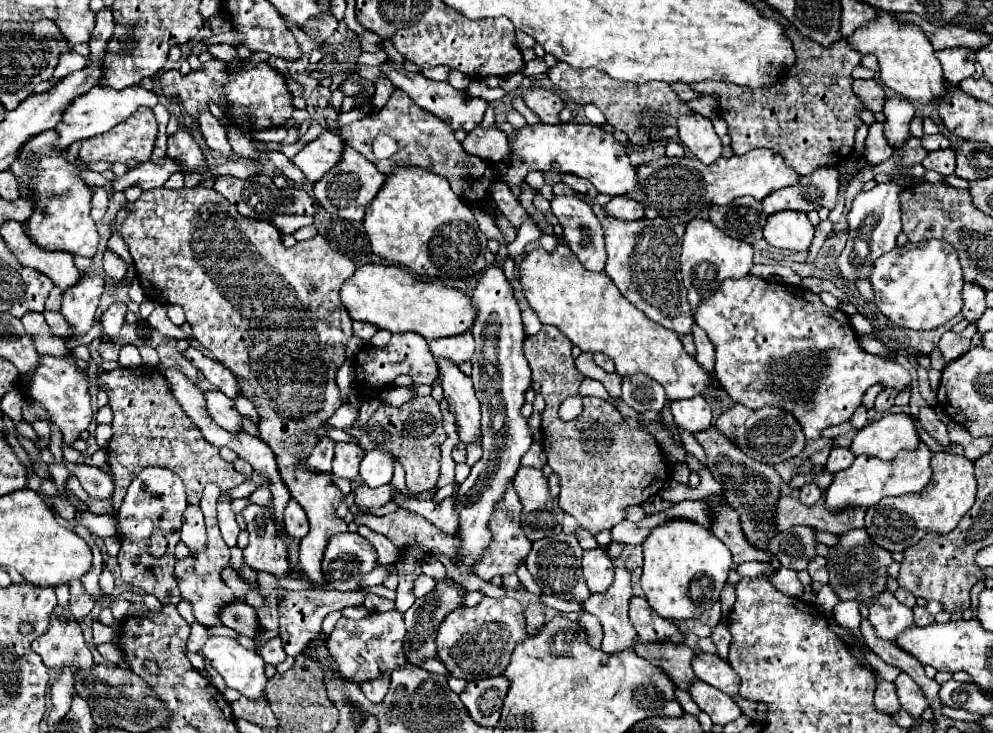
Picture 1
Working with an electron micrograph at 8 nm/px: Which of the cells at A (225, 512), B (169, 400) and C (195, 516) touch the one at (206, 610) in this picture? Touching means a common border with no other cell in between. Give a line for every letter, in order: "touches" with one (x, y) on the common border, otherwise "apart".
A: touches (218, 523)
B: touches (205, 487)
C: touches (206, 531)

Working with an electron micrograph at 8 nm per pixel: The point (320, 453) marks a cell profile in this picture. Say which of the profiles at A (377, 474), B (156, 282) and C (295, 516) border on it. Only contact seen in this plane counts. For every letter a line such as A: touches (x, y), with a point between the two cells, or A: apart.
A: apart
B: touches (307, 457)
C: apart

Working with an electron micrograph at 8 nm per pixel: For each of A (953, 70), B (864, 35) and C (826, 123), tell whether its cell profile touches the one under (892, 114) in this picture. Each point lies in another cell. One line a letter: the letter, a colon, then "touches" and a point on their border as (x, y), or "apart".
A: apart
B: touches (903, 97)
C: apart

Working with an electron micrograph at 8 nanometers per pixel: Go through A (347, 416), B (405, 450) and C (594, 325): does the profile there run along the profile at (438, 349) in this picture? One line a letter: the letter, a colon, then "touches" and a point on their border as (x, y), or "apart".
A: apart
B: apart
C: apart

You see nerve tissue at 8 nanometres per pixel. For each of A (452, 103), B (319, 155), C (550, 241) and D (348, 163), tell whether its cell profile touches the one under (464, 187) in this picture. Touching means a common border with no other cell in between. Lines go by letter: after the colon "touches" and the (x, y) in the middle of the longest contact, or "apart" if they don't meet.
A: touches (426, 110)
B: touches (341, 138)
C: apart
D: touches (365, 158)

